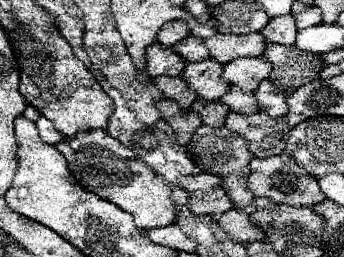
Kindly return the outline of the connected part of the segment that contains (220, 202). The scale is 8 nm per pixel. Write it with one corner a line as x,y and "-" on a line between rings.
199,173
189,177
179,177
179,185
189,191
189,207
197,215
219,215
233,207
231,199
221,187
219,175

